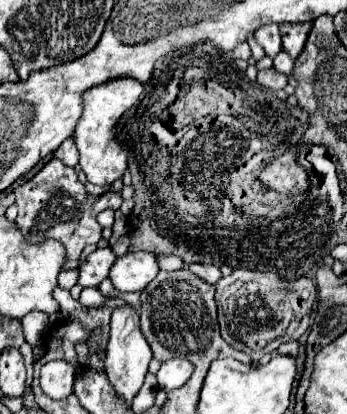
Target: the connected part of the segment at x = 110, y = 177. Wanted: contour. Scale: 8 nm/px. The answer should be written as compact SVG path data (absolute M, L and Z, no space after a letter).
M117 78L111 82L99 84L95 88L89 88L89 92L85 92L85 110L75 128L73 138L81 154L79 166L85 172L87 182L97 186L109 186L125 174L127 156L113 136L113 126L123 116L123 112L127 112L133 104L137 104L141 92L143 92L143 84L135 78Z

